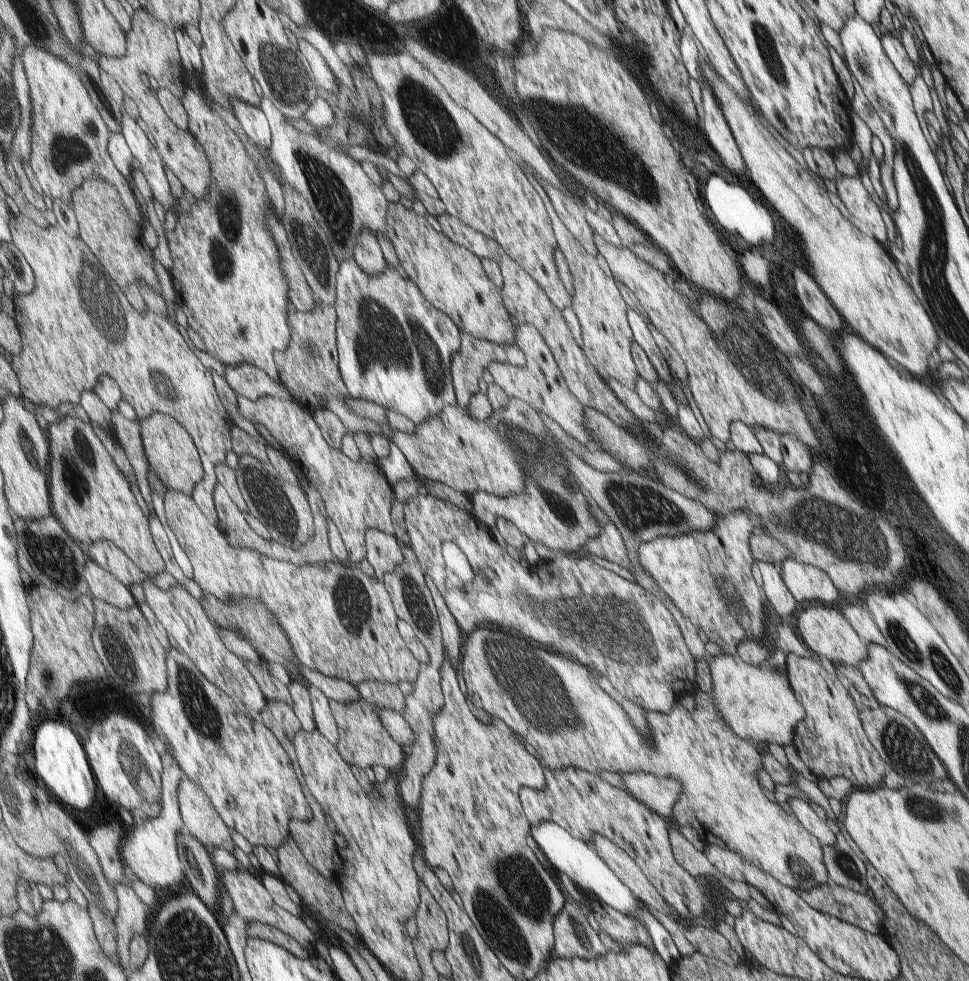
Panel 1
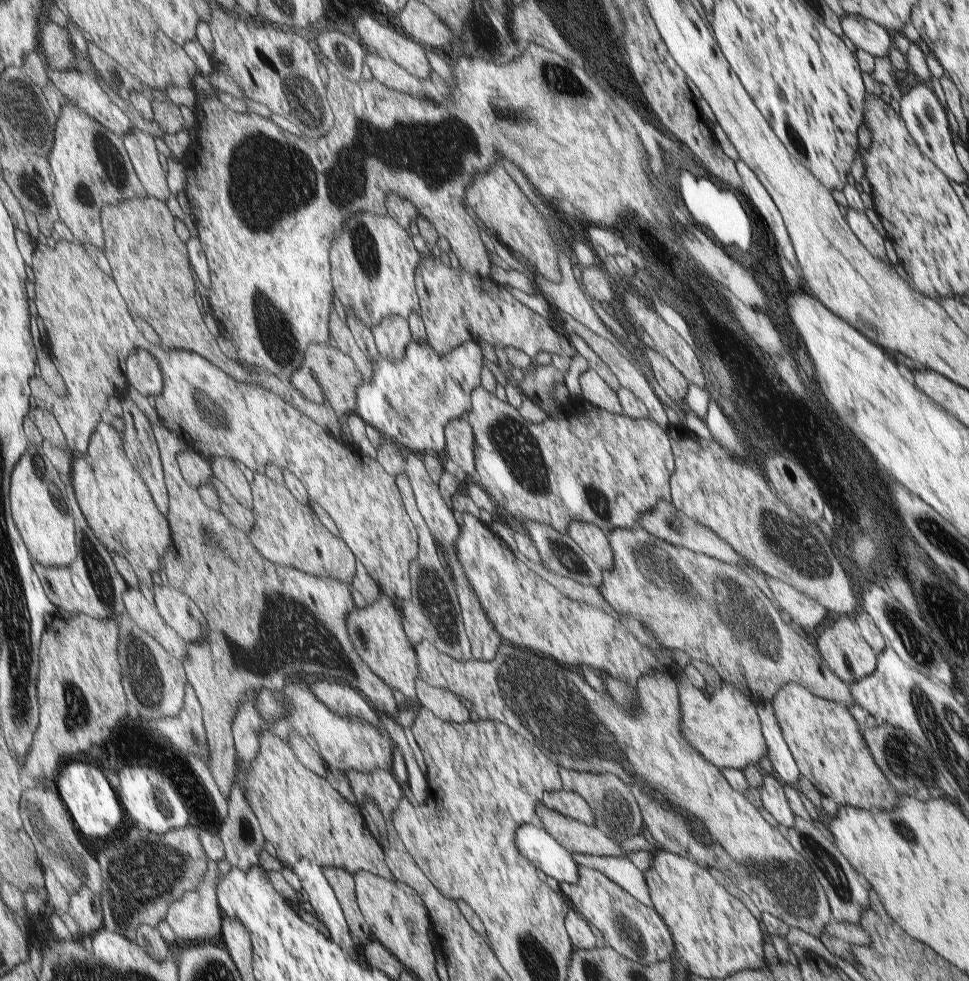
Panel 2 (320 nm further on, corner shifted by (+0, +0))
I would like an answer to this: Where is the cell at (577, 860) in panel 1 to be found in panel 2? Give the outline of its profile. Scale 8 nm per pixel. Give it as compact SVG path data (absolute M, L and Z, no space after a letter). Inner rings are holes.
M538 823L520 826L515 834L515 843L523 856L545 876L567 885L577 882L579 866L573 862L570 853L559 846Z

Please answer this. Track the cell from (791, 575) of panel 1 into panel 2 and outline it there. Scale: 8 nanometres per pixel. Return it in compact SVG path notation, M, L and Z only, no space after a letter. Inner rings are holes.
M765 577L765 582L780 608L801 628L815 628L823 622L825 616L830 616L820 604L795 590L793 586L771 577Z

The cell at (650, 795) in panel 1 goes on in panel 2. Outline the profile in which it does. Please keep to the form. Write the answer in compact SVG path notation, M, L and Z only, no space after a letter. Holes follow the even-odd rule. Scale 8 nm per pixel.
M561 767L562 788L570 793L577 793L591 807L594 825L614 841L624 841L633 835L641 835L645 830L642 810L637 806L632 792L625 786L625 782L613 773L597 773L592 771L572 771Z

